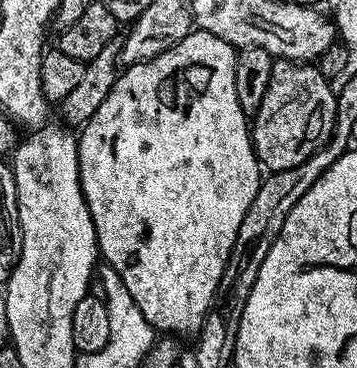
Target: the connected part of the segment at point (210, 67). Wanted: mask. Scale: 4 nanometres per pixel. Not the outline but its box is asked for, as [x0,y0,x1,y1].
[77,30,263,338]

